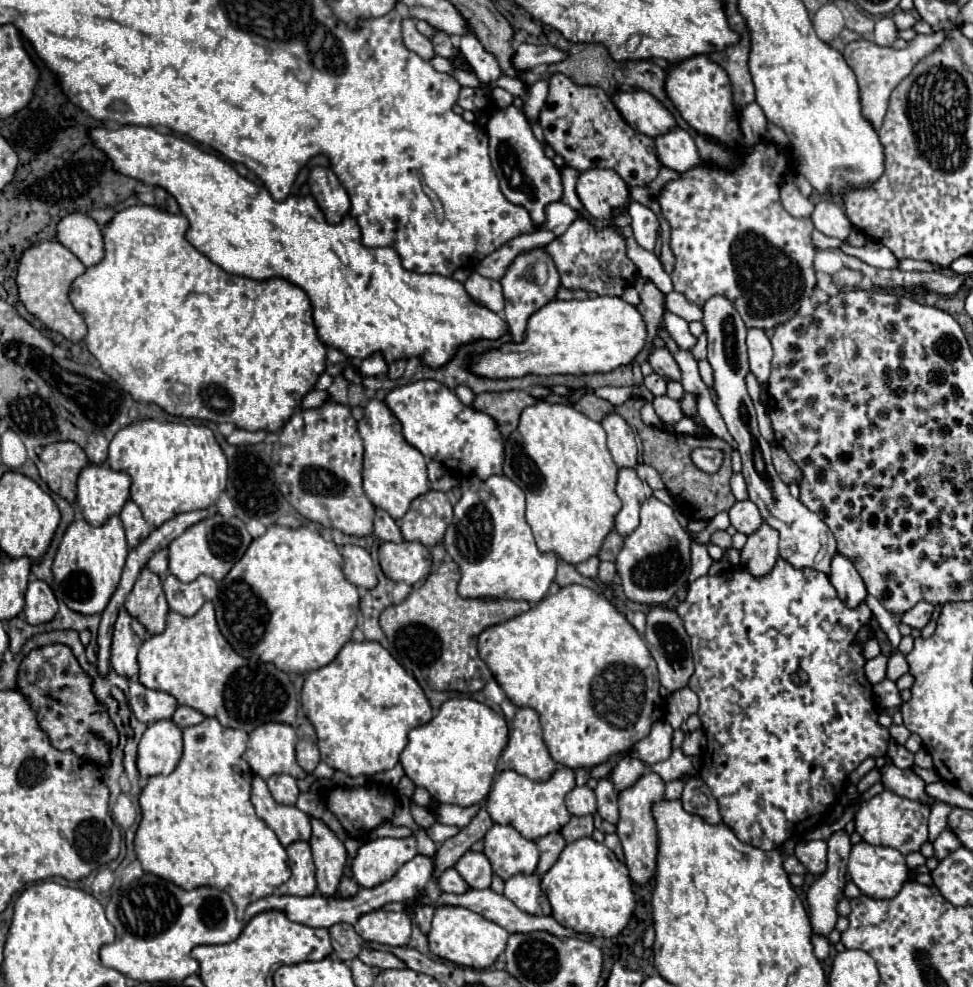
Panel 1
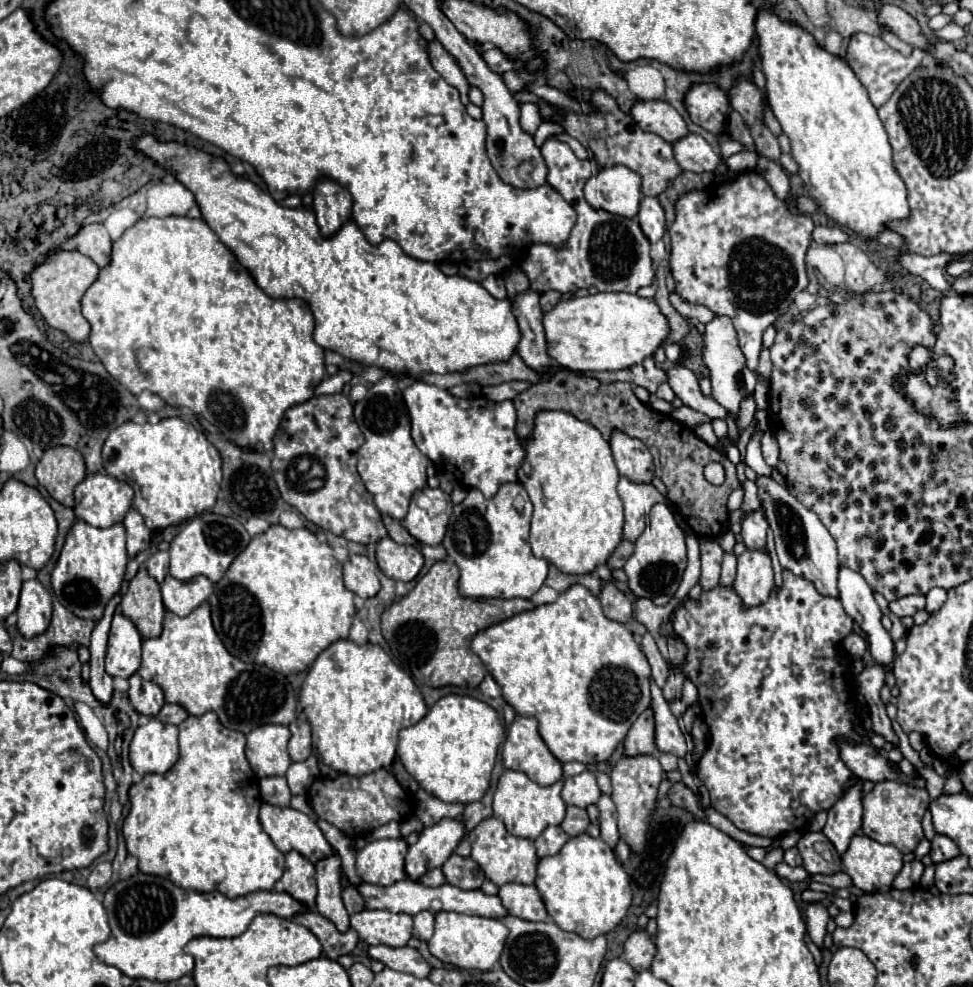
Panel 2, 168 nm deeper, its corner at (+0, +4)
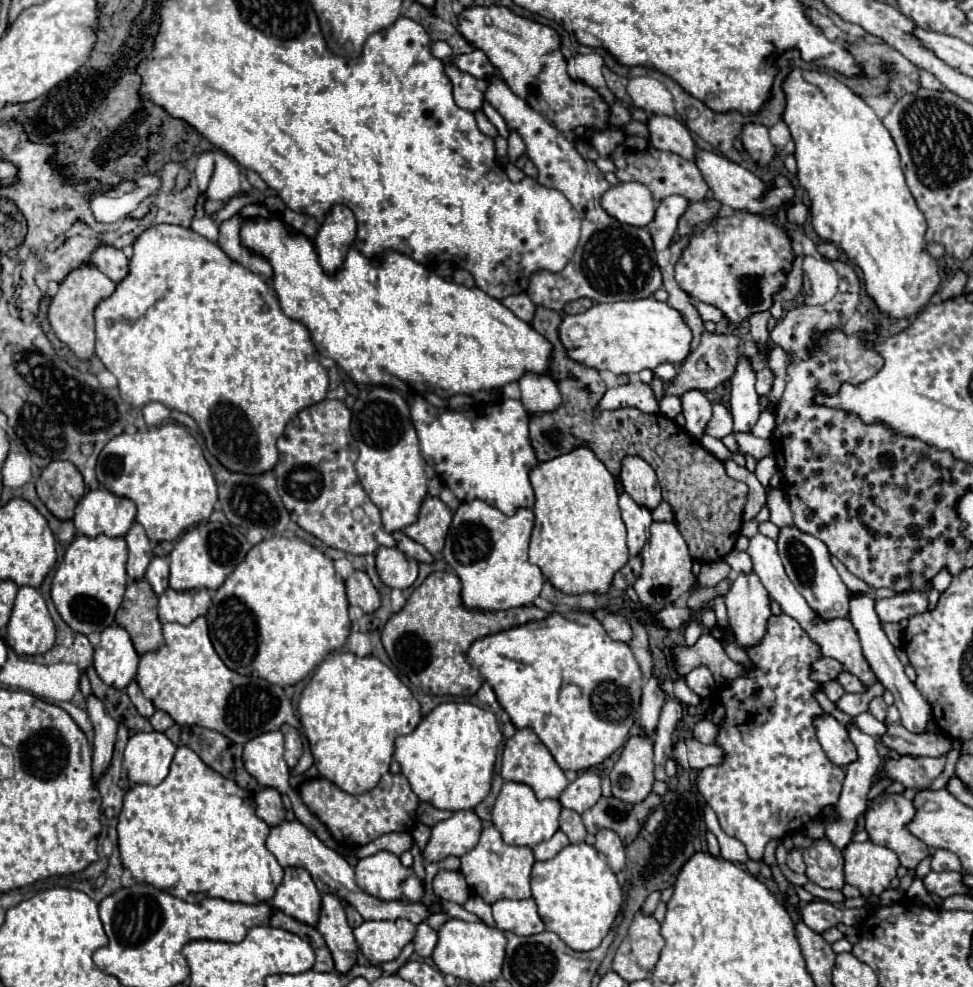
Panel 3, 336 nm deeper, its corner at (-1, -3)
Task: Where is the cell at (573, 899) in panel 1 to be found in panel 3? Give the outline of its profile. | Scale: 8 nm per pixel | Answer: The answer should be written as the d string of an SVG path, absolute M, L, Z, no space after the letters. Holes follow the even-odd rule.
M578 843L568 845L554 859L534 863L532 899L548 931L556 933L574 951L590 951L610 931L622 903L622 889L604 855L586 843Z

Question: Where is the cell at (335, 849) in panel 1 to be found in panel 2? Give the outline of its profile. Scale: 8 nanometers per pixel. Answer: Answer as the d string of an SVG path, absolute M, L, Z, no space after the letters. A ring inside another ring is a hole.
M337 852L321 858L315 864L317 870L317 910L335 922L337 930L349 930L349 914L341 900L341 858Z

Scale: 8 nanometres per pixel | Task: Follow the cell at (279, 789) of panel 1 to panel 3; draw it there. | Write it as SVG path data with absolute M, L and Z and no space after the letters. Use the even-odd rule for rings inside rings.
M262 789L256 793L254 797L254 803L256 803L256 815L266 821L268 827L274 827L274 825L280 825L284 821L284 805L282 805L282 799L280 799L280 793L276 789Z

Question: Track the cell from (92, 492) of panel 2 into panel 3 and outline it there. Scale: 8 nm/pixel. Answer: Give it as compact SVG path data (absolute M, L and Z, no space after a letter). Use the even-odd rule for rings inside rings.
M106 489L88 491L76 507L74 525L80 535L124 537L134 523L136 505L126 497L116 497Z

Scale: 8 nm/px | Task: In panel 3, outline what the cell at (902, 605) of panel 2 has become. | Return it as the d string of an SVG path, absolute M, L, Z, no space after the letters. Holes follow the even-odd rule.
M912 591L912 593L888 597L888 599L876 599L874 609L882 623L902 621L902 619L910 619L918 613L924 613L928 609L928 597L924 591L922 593Z

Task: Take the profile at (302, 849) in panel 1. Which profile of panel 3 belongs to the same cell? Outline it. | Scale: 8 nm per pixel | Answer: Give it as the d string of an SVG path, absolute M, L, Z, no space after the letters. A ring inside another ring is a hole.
M286 867L284 879L276 889L270 905L288 917L316 927L322 909L322 895L318 893L310 873L302 867Z

